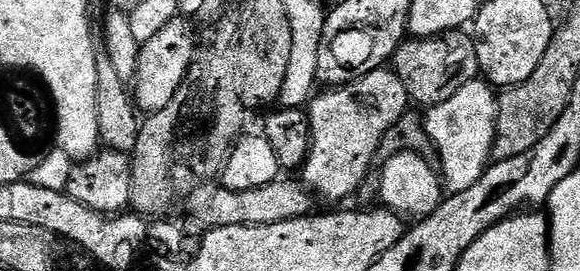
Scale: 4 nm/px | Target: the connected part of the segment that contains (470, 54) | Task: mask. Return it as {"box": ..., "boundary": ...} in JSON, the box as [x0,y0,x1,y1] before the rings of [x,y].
{"box":[393,29,481,109],"boundary":[[[463,29],[448,31],[433,39],[412,38],[404,41],[394,53],[393,70],[402,79],[408,96],[414,102],[416,99],[423,109],[441,105],[441,101],[449,101],[449,97],[453,97],[461,85],[469,85],[469,81],[481,75],[477,45],[474,38]]]}

